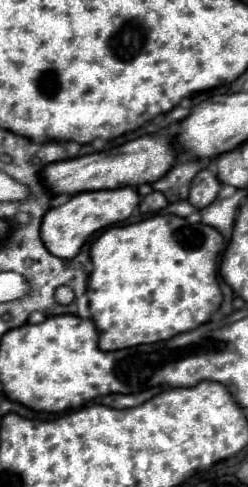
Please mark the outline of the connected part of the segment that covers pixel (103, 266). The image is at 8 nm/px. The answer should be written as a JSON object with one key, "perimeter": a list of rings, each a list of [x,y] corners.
{"perimeter":[[[151,216],[131,226],[107,228],[91,246],[93,272],[87,284],[89,308],[99,332],[99,348],[113,352],[139,344],[169,340],[205,324],[221,306],[221,290],[217,284],[217,256],[223,248],[223,236],[205,224],[187,224],[179,216]]]}

